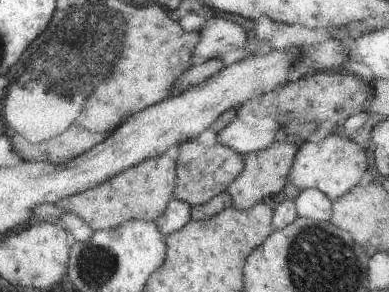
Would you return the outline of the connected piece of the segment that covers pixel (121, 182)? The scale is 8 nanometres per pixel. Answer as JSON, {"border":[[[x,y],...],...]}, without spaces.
{"border":[[[172,145],[167,151],[163,151],[161,155],[151,157],[123,169],[118,174],[113,175],[109,179],[105,179],[101,183],[97,183],[89,189],[79,191],[73,195],[59,199],[59,201],[53,203],[57,205],[57,209],[61,209],[65,213],[71,213],[80,217],[92,230],[108,230],[119,227],[121,223],[125,223],[129,220],[145,220],[154,221],[157,219],[163,210],[165,209],[169,200],[173,198],[173,187],[175,187],[175,157],[177,157],[178,145]]]}

